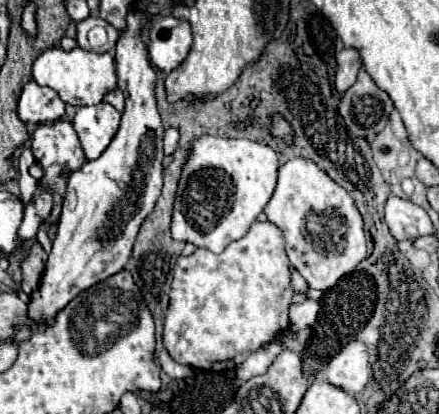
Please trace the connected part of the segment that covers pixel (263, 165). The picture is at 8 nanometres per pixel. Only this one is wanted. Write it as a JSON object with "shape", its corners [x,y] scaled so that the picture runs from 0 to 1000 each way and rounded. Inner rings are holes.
{"shape":[[[460,326],[442,341],[419,399],[392,519],[392,572],[487,611],[556,572],[629,452],[633,374],[620,355],[569,336],[506,336]]]}

